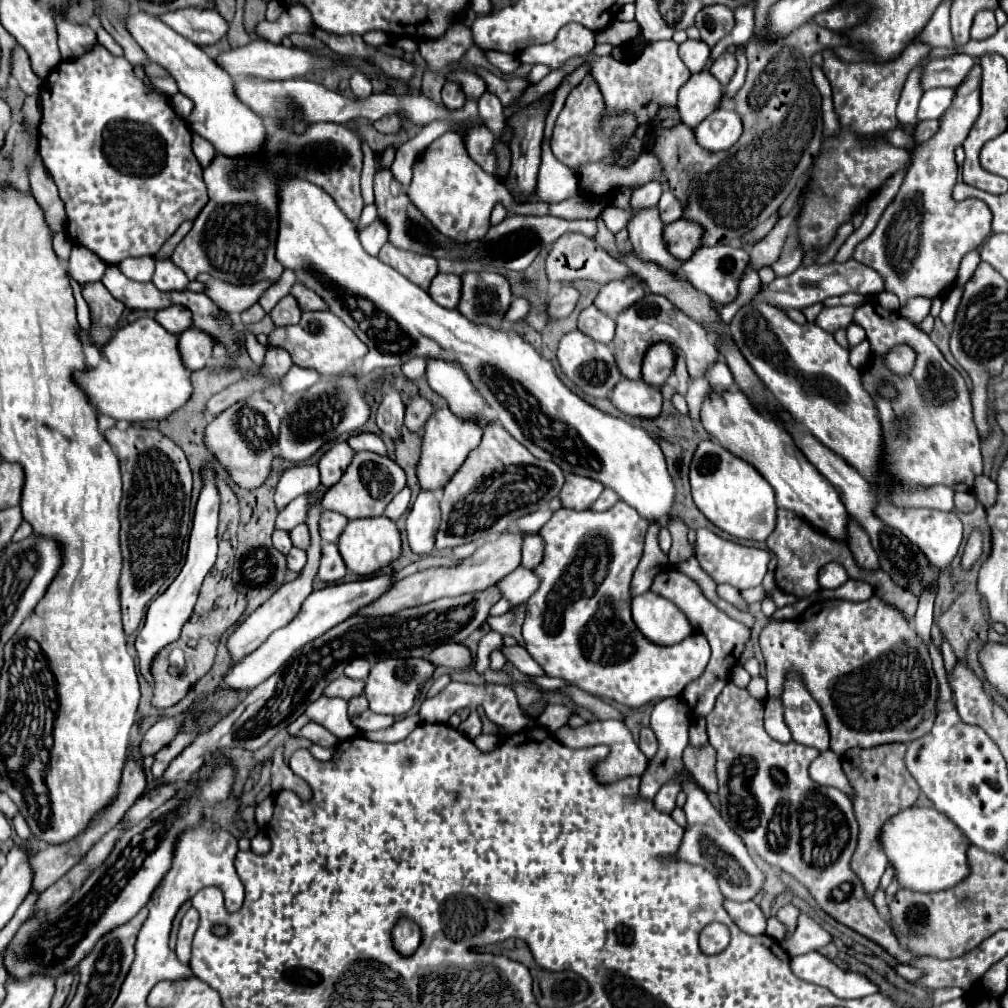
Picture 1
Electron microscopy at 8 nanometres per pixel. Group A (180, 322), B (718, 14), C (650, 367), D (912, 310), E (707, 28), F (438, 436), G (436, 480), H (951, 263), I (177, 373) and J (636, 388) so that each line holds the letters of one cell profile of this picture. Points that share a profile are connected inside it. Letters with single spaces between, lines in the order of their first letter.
A
B E
C
D
F G
H
I
J

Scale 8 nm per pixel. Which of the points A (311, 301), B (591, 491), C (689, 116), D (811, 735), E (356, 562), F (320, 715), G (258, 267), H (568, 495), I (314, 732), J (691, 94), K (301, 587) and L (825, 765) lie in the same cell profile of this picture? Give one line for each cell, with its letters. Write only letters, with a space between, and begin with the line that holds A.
A
B H
C J
D
E
F
G
I
K
L

